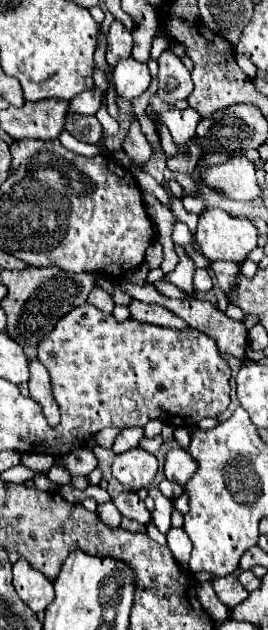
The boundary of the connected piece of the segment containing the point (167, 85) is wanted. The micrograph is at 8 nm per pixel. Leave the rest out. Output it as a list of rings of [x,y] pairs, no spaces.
[[[170,49],[162,51],[158,59],[158,97],[164,103],[174,105],[178,99],[186,99],[192,89],[190,71],[184,67],[180,57],[176,57]]]

